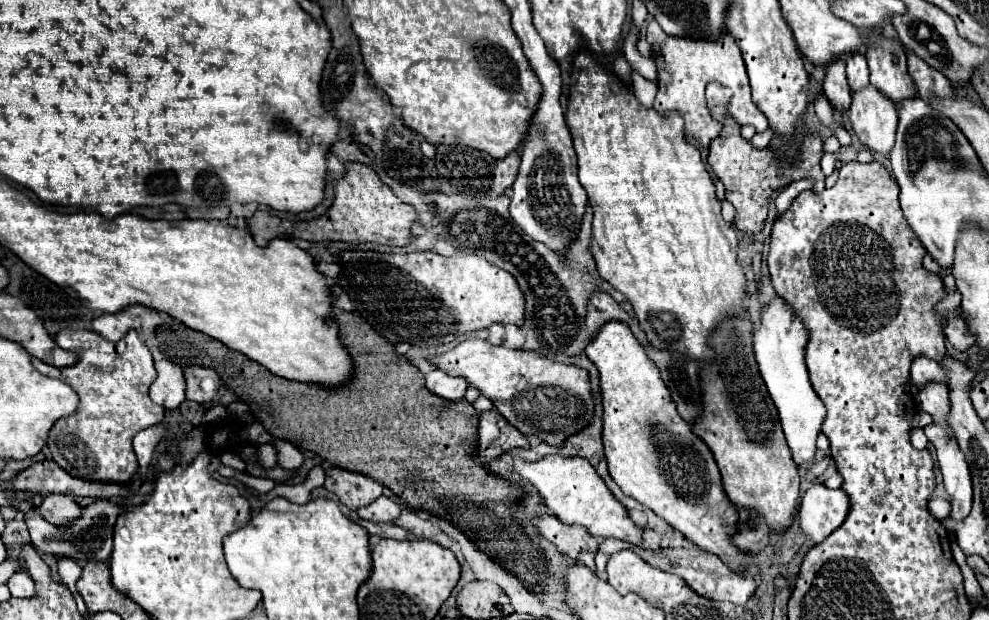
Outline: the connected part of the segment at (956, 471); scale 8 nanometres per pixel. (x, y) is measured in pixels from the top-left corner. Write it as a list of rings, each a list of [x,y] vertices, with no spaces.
[[[936,425],[924,427],[926,437],[936,445],[938,465],[944,477],[944,489],[950,495],[950,519],[962,521],[972,507],[972,487],[970,487],[970,471],[966,467],[966,459]]]

